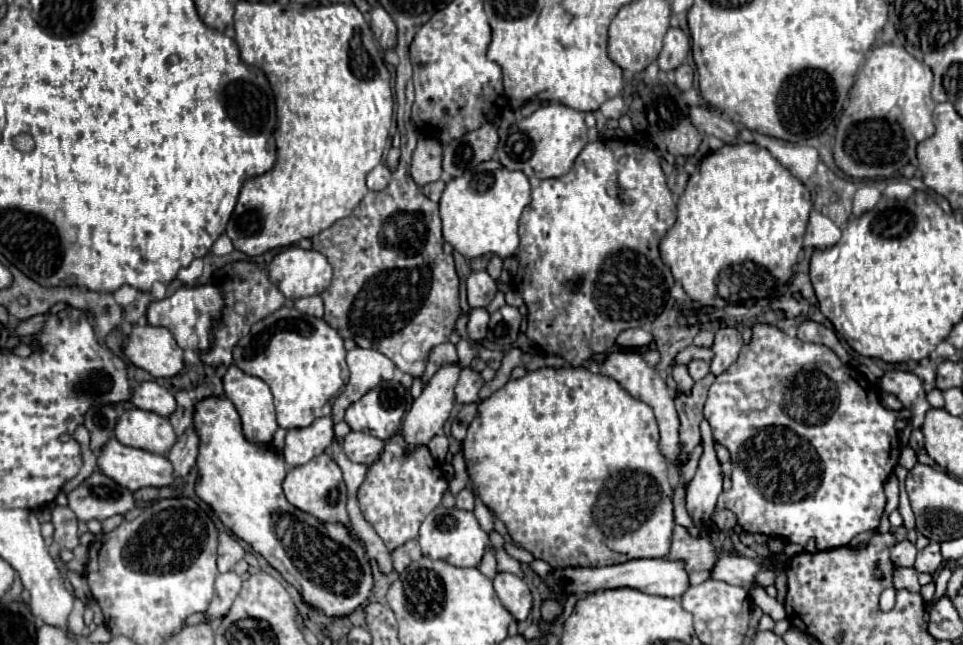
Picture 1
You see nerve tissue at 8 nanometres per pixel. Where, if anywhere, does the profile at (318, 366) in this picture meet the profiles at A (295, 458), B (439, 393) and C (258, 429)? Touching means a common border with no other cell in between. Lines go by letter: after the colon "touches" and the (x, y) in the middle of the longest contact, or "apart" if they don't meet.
A: touches (310, 423)
B: apart
C: touches (266, 384)

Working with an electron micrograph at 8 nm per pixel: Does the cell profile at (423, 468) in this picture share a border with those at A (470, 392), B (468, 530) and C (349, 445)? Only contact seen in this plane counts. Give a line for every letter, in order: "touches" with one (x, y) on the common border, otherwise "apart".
A: apart
B: touches (424, 519)
C: touches (378, 455)

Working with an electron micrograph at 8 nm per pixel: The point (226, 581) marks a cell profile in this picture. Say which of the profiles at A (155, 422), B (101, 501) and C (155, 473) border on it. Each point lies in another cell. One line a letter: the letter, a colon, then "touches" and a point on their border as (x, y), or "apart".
A: apart
B: apart
C: apart

